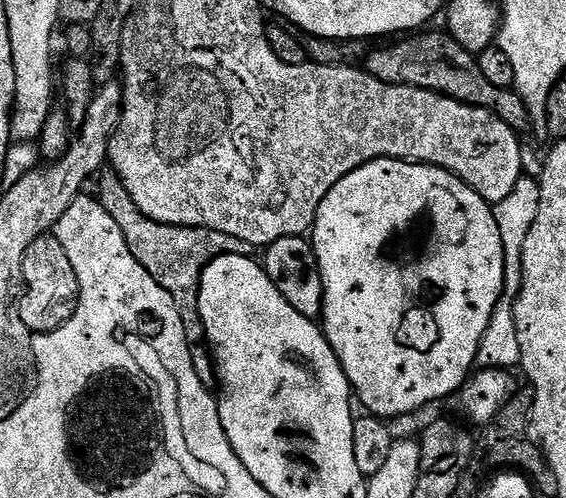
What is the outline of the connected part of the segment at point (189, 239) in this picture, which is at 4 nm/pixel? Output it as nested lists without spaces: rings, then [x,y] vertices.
[[[107,169],[98,176],[99,192],[97,198],[100,205],[117,221],[121,233],[125,233],[125,241],[137,257],[137,261],[152,275],[173,297],[173,301],[183,313],[185,325],[185,337],[191,342],[191,356],[193,357],[193,369],[197,369],[197,377],[207,388],[216,386],[215,365],[211,361],[208,348],[204,346],[203,326],[199,316],[199,282],[203,271],[219,255],[251,255],[253,249],[245,241],[237,241],[237,237],[229,237],[225,233],[217,233],[200,227],[174,227],[153,221],[137,209],[133,197],[129,197],[129,189],[121,181],[116,171]]]

